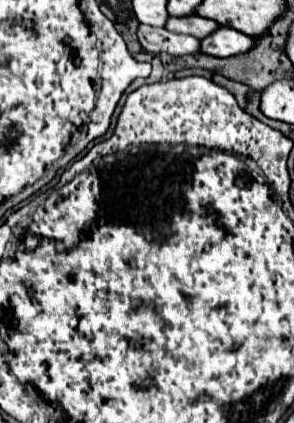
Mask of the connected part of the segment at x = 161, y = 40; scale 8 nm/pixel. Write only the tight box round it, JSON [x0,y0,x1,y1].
[137,25,199,55]

